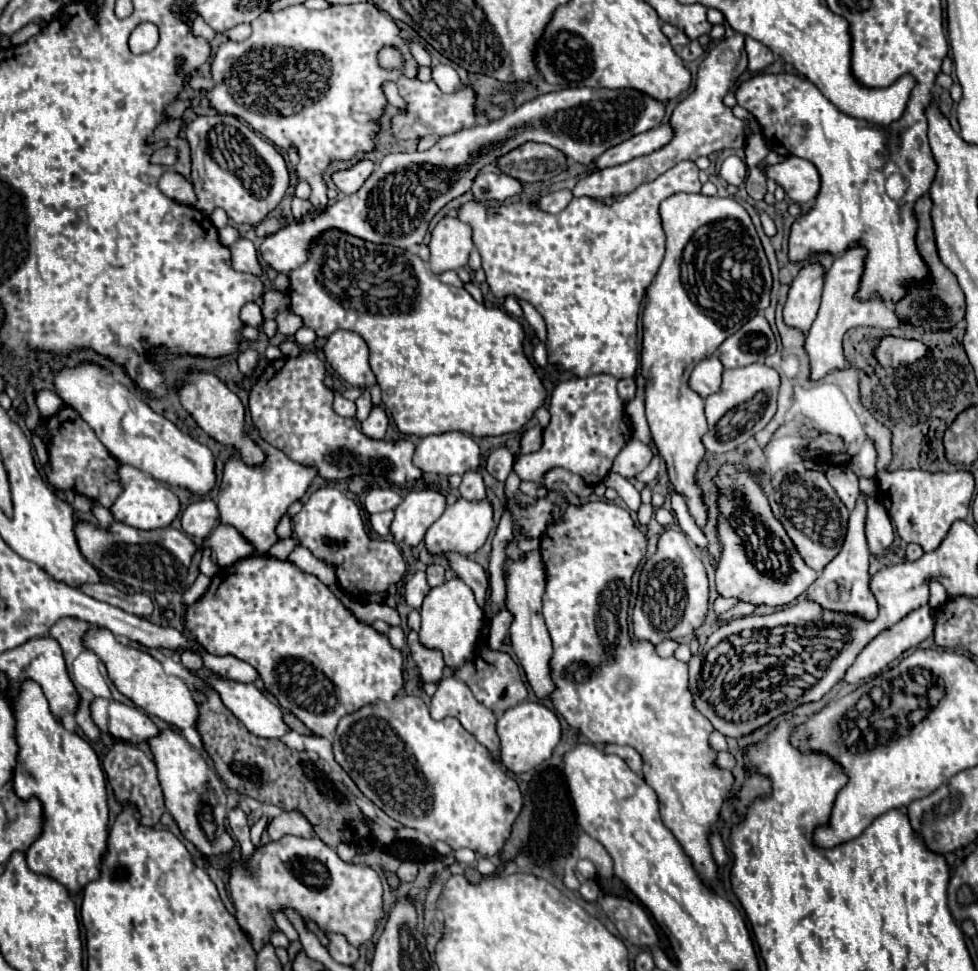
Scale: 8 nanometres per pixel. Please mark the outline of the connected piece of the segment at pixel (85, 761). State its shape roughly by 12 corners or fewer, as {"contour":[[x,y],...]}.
{"contour":[[39,684],[13,704],[17,796],[43,804],[25,852],[71,896],[101,876],[109,808],[91,744]]}

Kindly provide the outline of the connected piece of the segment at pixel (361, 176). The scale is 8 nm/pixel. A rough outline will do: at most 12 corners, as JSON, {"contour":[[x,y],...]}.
{"contour":[[361,160],[351,170],[333,174],[343,194],[355,194],[373,174],[375,164]]}

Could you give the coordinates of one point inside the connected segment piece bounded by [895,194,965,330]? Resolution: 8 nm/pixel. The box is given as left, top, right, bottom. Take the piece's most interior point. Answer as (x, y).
(930, 306)

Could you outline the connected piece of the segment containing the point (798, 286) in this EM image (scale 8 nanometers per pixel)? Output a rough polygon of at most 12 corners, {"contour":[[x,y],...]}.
{"contour":[[805,266],[789,288],[785,324],[807,334],[823,268]]}

